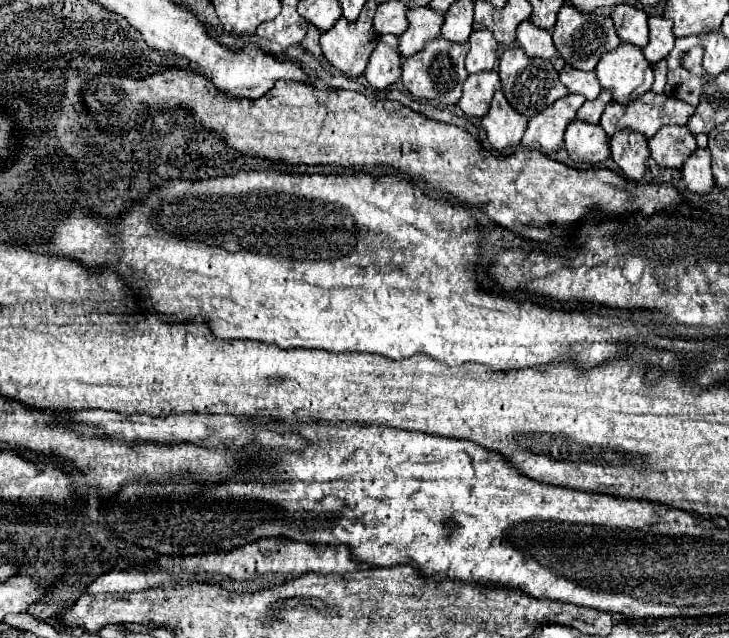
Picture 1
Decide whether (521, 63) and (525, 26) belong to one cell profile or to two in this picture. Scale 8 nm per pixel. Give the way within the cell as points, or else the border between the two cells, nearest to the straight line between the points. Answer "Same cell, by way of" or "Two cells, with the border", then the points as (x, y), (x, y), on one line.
Two cells, with the border (516, 45), (522, 47), (530, 57), (547, 59), (552, 63), (554, 69), (559, 72)

